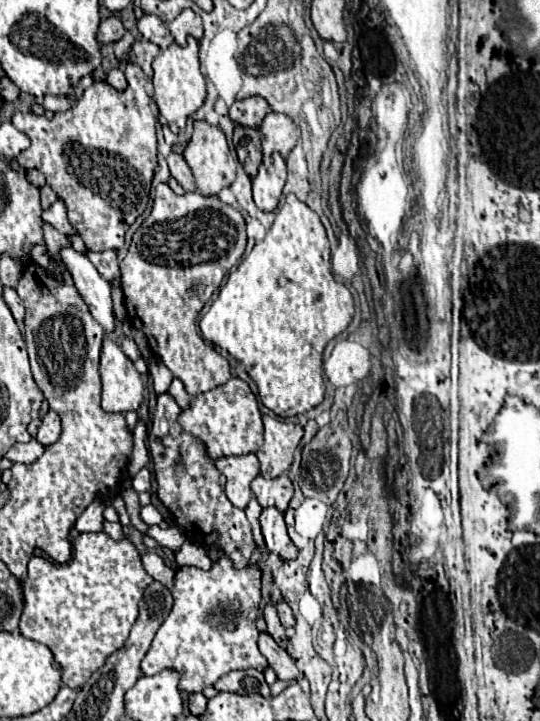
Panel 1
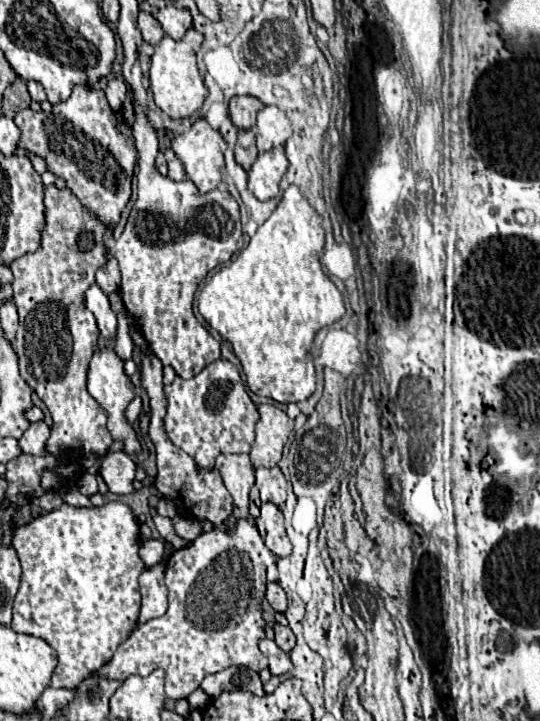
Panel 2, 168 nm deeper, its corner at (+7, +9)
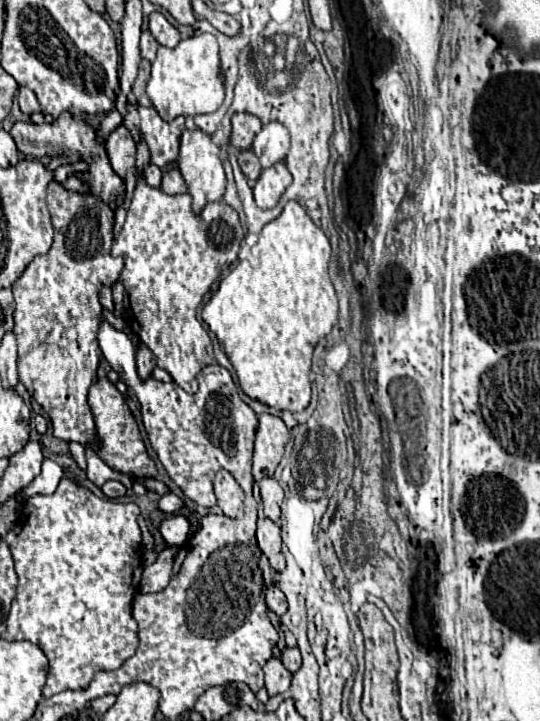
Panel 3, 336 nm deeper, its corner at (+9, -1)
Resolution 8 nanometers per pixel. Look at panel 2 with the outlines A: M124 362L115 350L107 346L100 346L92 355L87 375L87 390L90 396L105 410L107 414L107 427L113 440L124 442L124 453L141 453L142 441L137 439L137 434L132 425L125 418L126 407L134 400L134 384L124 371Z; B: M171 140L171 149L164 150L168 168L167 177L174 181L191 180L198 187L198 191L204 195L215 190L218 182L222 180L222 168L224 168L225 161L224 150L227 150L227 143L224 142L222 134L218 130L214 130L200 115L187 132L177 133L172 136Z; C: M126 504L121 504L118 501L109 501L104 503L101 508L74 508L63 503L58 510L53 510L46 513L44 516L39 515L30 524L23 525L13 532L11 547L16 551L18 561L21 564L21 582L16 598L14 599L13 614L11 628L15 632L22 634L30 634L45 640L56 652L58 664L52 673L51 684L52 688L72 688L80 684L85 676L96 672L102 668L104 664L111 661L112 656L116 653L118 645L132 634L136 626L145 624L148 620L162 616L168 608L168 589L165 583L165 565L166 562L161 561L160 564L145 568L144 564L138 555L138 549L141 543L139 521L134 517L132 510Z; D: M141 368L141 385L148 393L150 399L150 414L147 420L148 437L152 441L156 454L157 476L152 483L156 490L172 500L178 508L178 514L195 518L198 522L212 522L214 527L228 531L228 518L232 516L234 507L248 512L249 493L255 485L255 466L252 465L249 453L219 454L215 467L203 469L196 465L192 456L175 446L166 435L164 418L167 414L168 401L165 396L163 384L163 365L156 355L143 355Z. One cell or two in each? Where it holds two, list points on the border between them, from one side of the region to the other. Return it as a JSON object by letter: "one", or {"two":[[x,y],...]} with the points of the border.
{"A":"one","B":{"two":[[171,148],[183,166],[185,178]]},"C":{"two":[[145,568],[138,578],[140,601],[136,625]]},"D":{"two":[[215,467],[225,487],[235,506]]}}

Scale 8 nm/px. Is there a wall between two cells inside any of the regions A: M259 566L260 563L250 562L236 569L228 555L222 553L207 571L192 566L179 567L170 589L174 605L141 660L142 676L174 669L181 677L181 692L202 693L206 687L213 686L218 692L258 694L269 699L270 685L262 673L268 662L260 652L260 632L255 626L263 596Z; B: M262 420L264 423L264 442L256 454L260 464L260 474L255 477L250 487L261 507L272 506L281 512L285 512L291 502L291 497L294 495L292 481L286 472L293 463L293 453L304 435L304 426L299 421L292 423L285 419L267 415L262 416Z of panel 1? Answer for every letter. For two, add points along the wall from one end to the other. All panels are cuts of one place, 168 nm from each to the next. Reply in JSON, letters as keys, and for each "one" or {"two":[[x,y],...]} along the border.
{"A":{"two":[[262,671],[251,667],[230,670],[211,685]]},"B":{"two":[[285,473],[272,478],[259,474]]}}

